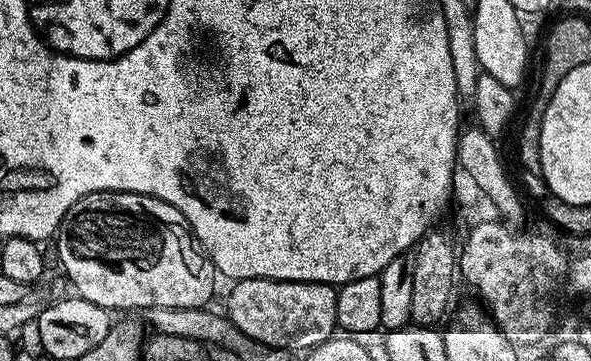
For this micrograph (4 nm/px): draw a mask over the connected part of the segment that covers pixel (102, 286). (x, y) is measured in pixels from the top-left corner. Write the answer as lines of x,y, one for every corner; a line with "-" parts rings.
91,193
62,219
54,240
58,245
60,269
72,280
79,296
109,311
146,308
205,308
216,289
216,266
200,248
188,221
170,203
141,193

